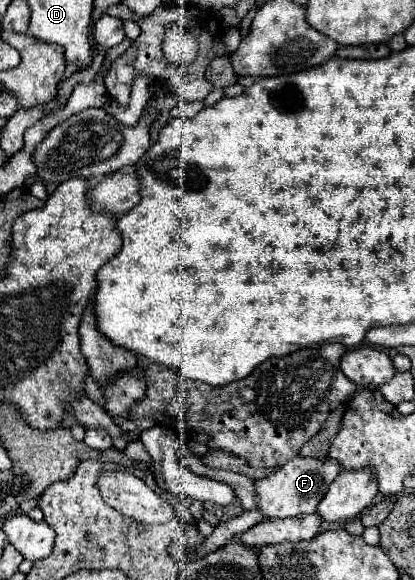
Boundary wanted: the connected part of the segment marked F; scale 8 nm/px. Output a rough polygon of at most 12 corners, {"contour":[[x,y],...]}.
{"contour":[[295,456],[255,480],[269,518],[315,512],[343,472],[333,458]]}

